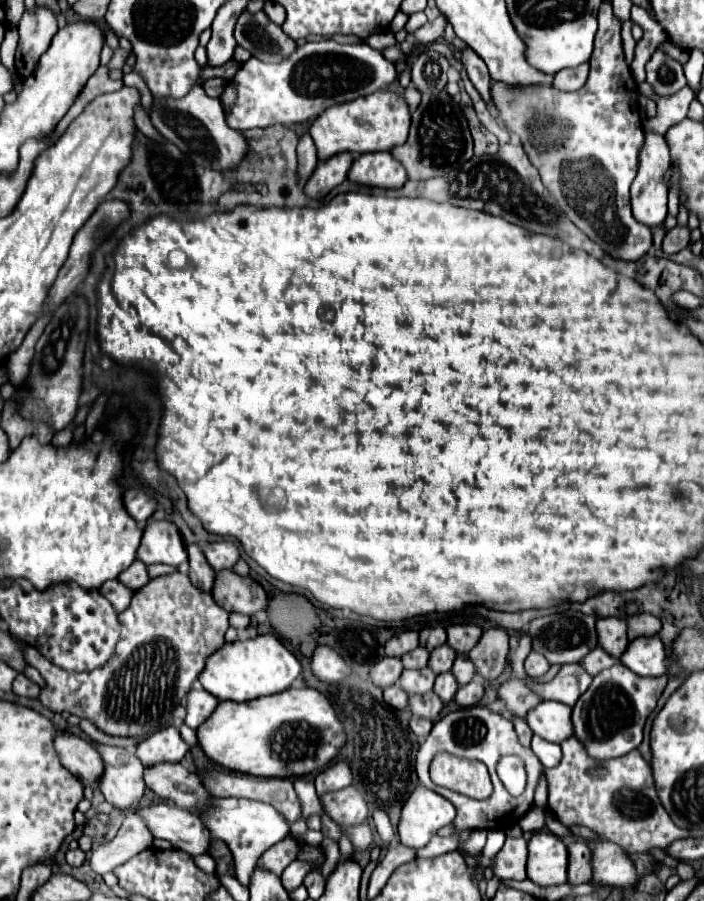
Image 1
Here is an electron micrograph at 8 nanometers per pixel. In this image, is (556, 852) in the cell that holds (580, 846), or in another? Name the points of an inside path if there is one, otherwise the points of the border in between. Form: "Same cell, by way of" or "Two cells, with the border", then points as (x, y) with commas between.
Two cells, with the border (567, 848), (569, 854), (567, 882)

